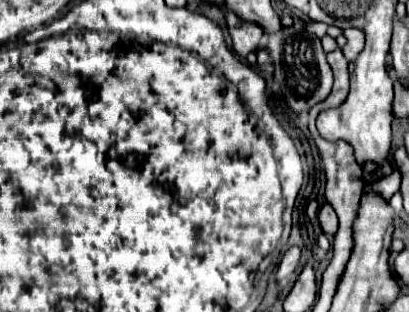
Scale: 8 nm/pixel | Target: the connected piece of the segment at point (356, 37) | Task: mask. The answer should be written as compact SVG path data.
M345 29L343 35L345 35L347 43L345 43L345 47L343 47L341 51L343 51L345 59L347 59L348 62L351 62L355 60L363 50L365 37L363 37L363 31L359 31L359 29Z

